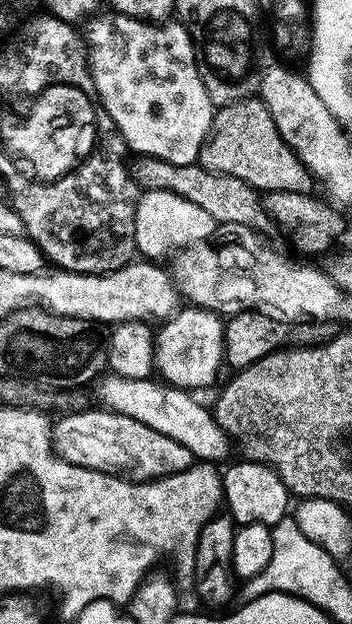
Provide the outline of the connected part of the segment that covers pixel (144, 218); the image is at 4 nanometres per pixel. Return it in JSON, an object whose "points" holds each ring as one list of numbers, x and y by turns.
{"points":[[151,190,140,195,137,204,137,248,146,259,165,260,200,242,210,241,218,233,219,224,199,204,183,200,171,192]]}

